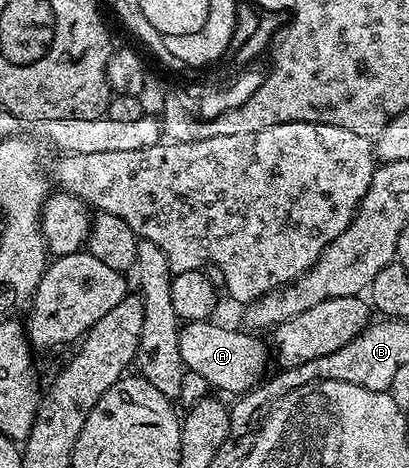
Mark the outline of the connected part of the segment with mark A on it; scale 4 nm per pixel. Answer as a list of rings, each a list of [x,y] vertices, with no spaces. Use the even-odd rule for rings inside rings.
[[[214,320],[185,323],[178,332],[183,367],[191,374],[204,376],[215,391],[223,390],[229,396],[248,393],[267,377],[266,365],[272,362],[272,354],[257,333],[242,330],[217,326]]]

